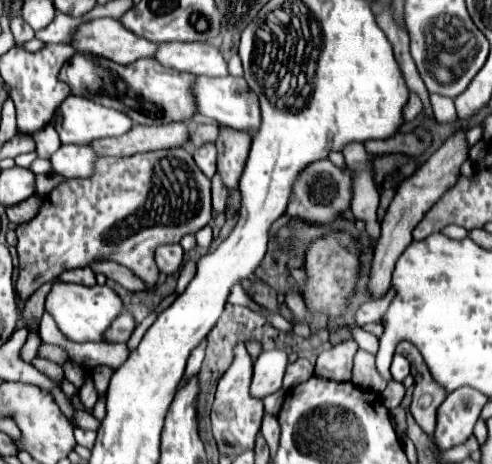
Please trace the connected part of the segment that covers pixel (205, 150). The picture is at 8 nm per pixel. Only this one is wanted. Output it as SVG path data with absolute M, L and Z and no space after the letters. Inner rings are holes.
M204 143L194 151L194 159L198 167L204 171L204 175L212 177L216 173L216 147L214 143Z

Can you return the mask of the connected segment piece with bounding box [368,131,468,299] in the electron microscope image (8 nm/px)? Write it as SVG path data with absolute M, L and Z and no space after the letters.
M454 131L442 147L430 155L430 159L420 167L418 173L412 177L404 179L398 187L396 197L392 199L384 219L382 219L382 235L374 247L374 257L372 257L372 267L370 267L370 281L368 281L368 293L372 299L380 299L388 293L390 289L390 277L394 271L394 265L402 251L412 243L412 231L414 227L422 221L422 217L430 211L432 203L436 203L450 187L456 185L460 177L460 165L468 159L468 141L466 141L466 131Z

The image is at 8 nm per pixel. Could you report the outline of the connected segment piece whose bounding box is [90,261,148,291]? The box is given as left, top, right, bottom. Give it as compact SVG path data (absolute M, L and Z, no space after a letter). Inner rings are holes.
M102 261L102 263L92 263L90 267L94 273L104 273L108 279L114 279L116 283L120 283L128 291L146 291L148 289L144 285L144 281L140 281L140 277L132 275L132 271L120 263Z

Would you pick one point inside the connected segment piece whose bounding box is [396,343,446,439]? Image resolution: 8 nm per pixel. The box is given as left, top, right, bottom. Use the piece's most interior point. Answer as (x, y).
(428, 395)

